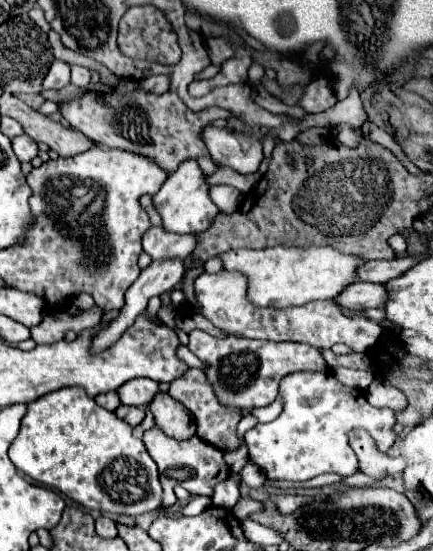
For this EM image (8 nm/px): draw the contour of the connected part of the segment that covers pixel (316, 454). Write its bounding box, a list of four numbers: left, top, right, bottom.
[244,370,398,482]

